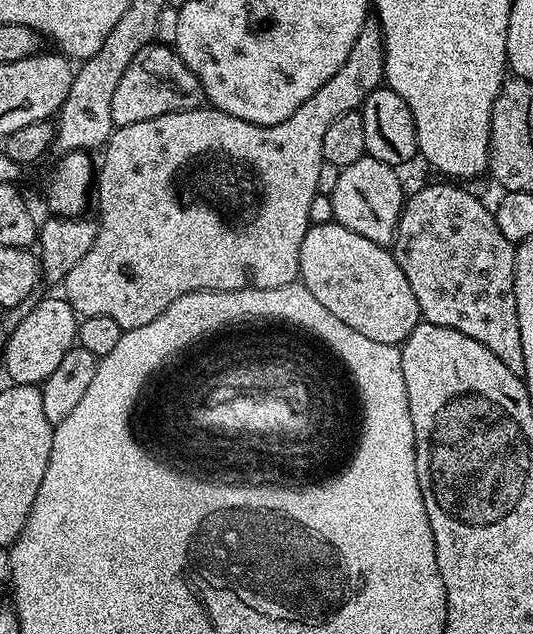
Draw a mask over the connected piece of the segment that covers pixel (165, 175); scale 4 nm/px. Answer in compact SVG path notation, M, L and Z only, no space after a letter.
M376 19L366 20L363 30L359 30L359 38L355 38L355 46L351 46L351 54L347 54L347 62L335 70L335 74L291 118L282 124L263 126L243 122L243 118L235 118L231 114L223 114L212 106L188 108L182 112L163 114L159 118L147 118L147 122L135 122L135 126L114 128L108 140L103 145L105 157L99 160L99 171L95 176L95 202L101 207L101 216L97 220L95 242L91 242L91 250L83 254L78 264L65 275L63 281L64 299L77 311L78 317L102 316L119 322L122 330L147 326L147 322L155 322L175 298L188 292L230 292L244 288L258 288L271 290L275 286L287 286L298 279L301 267L299 266L299 250L303 246L303 238L307 234L311 223L312 199L317 196L321 184L321 168L323 169L323 134L327 134L331 122L340 118L342 114L356 112L364 104L367 97L375 89L382 87L385 79L385 43L381 33L381 25Z

